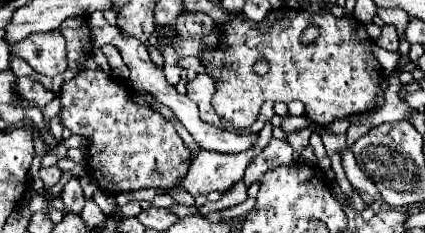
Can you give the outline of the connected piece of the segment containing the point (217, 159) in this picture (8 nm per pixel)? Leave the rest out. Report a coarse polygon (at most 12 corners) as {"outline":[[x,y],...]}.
{"outline":[[273,125],[259,131],[251,151],[201,151],[181,189],[193,197],[229,191],[249,161],[269,143]]}

